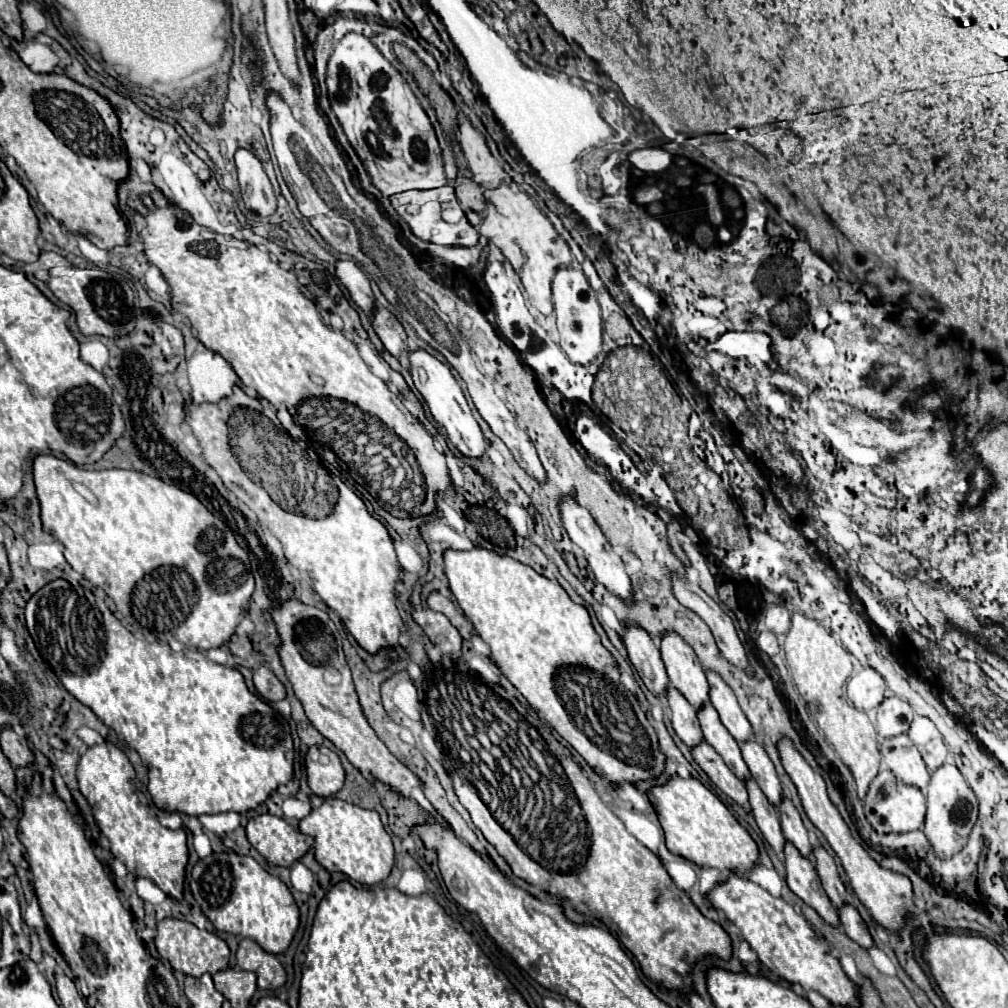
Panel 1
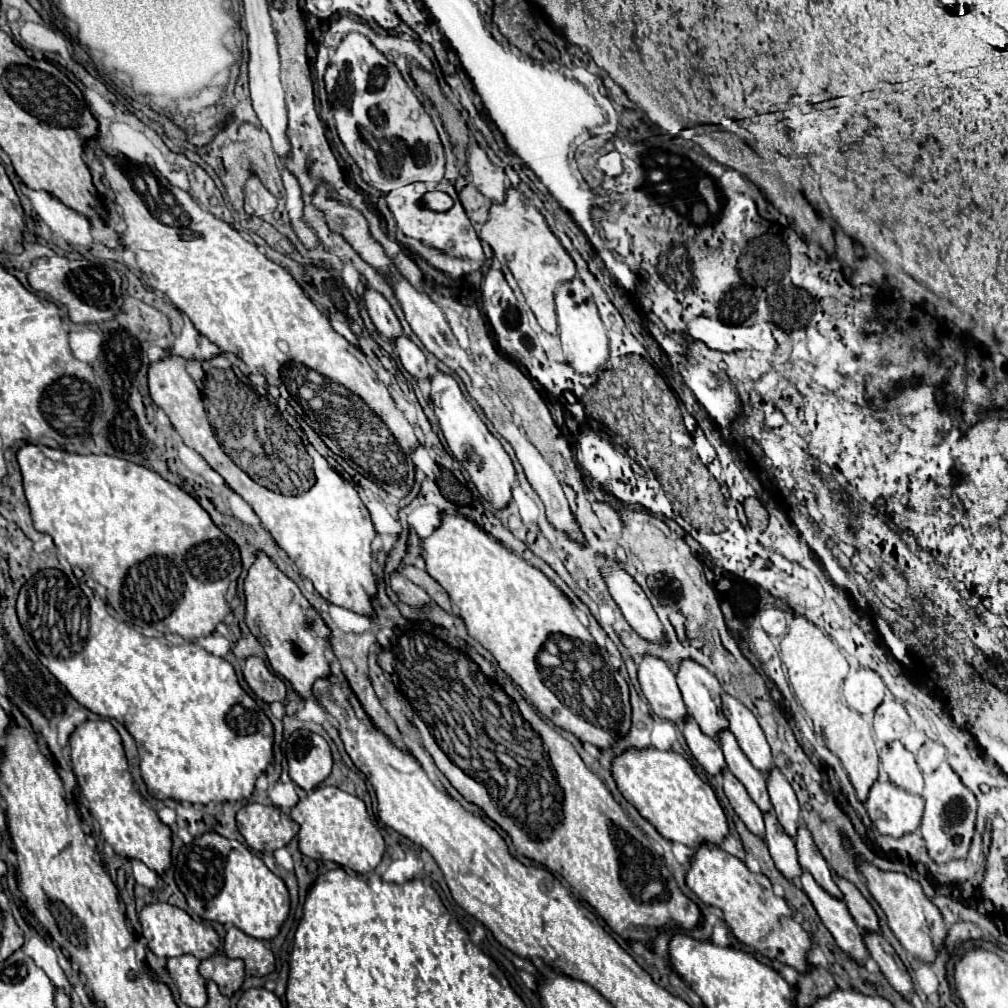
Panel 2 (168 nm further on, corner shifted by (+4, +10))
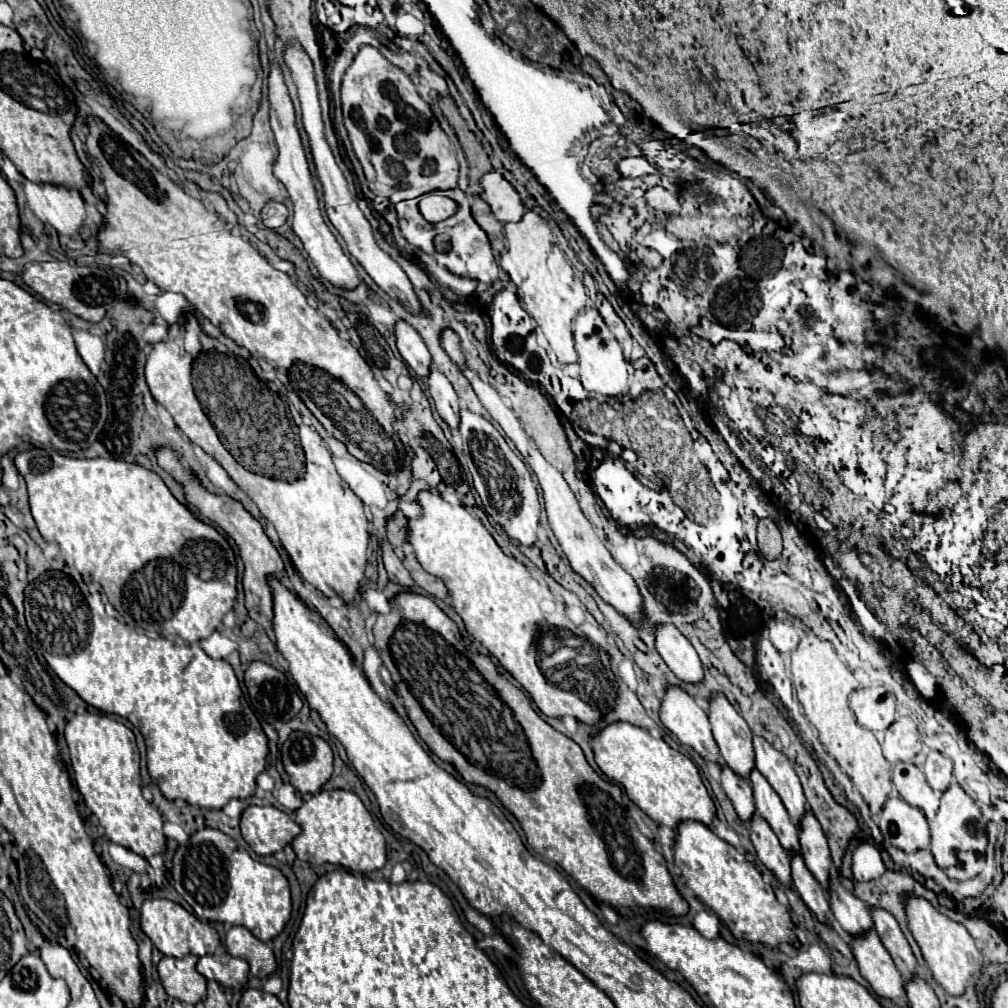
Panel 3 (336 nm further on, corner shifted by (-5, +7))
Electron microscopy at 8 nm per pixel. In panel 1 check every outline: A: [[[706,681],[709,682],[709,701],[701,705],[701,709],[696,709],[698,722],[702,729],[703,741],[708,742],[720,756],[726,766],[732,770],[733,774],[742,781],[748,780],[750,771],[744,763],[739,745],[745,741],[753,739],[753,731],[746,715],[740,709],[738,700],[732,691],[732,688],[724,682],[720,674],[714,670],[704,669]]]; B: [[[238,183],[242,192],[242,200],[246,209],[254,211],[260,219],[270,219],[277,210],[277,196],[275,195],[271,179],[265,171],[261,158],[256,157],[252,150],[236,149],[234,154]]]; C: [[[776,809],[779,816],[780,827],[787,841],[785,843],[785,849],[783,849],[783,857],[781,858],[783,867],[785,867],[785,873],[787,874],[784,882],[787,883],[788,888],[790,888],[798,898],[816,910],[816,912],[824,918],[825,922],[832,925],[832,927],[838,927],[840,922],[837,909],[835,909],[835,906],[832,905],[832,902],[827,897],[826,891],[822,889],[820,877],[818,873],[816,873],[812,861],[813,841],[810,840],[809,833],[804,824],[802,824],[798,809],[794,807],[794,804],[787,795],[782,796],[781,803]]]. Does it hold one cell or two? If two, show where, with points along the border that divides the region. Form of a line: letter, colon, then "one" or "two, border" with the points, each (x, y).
A: two, border (709, 701), (717, 713), (721, 724), (739, 744)
B: one
C: two, border (787, 841), (804, 856), (811, 859)

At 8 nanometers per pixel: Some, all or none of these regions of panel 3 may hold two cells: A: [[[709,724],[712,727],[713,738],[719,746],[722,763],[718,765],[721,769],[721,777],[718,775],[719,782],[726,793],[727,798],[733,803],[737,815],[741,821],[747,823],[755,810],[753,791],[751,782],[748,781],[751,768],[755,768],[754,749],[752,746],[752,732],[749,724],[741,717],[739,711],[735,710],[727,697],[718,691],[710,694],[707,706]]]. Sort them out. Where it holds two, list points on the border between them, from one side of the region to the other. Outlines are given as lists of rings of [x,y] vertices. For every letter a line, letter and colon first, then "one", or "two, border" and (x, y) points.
A: two, border (722, 762), (734, 770), (746, 778)

